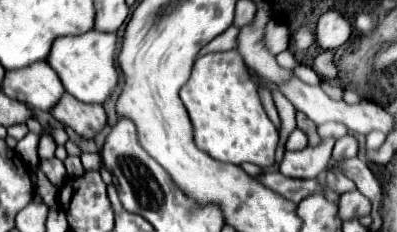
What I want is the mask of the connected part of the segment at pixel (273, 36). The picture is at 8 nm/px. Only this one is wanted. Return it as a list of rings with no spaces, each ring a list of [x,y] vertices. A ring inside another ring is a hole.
[[[269,20],[267,22],[267,28],[265,28],[265,36],[263,36],[263,42],[265,42],[265,48],[277,56],[279,52],[287,50],[289,46],[289,28],[285,24],[281,24],[279,20]]]

